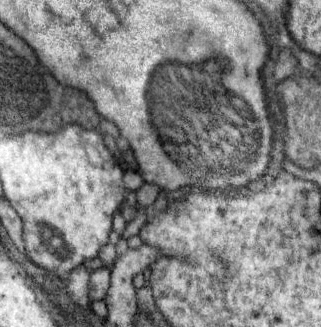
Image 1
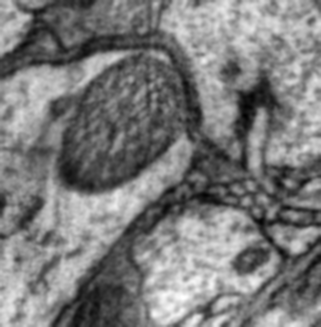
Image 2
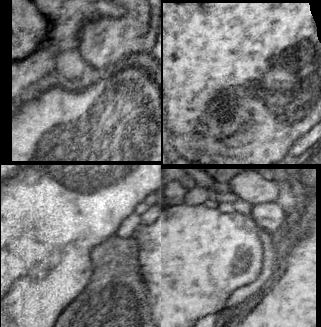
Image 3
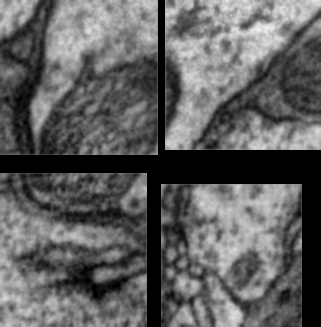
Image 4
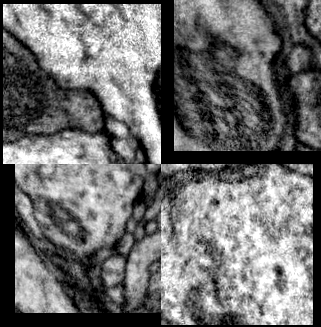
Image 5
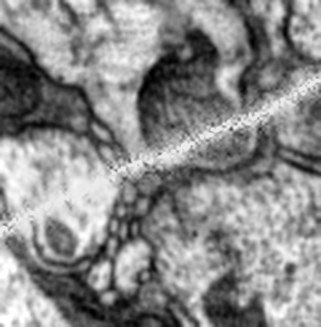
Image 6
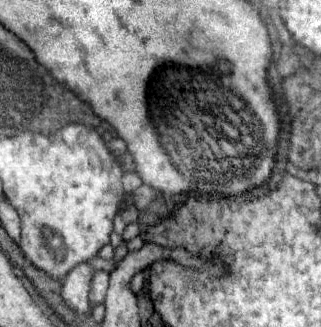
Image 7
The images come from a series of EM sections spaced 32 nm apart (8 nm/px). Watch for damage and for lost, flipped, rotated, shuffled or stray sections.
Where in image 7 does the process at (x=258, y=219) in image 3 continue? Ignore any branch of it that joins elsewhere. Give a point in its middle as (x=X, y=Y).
(x=100, y=280)

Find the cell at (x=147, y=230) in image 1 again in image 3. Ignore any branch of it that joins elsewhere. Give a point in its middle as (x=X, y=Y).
(x=238, y=71)

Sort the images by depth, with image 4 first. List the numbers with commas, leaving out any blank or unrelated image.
4, 2, 7, 1, 5, 6, 3

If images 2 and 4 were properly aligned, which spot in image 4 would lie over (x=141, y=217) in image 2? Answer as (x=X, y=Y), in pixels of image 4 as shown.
(x=211, y=121)

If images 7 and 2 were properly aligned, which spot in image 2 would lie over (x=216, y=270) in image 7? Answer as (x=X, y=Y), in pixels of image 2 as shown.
(x=264, y=103)

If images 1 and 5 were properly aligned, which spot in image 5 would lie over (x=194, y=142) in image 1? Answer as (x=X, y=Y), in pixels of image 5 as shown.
(x=211, y=120)

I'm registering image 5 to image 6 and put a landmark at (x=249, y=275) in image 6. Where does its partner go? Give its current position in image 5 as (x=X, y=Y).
(x=233, y=273)

